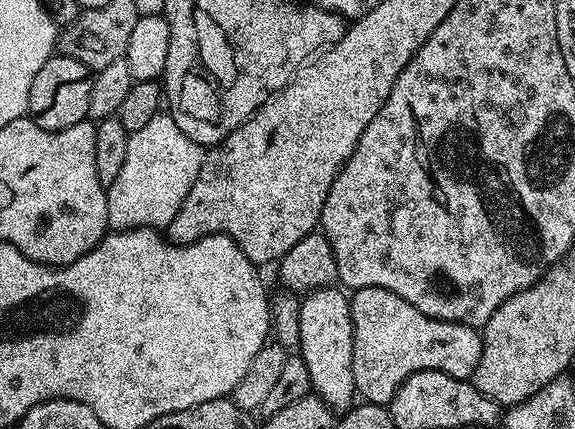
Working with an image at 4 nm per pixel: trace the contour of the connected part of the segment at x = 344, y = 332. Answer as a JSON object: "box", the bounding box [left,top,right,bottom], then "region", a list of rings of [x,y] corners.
{"box":[299,286,357,413],"region":[[[336,286],[320,287],[301,299],[299,309],[299,354],[311,373],[312,394],[317,395],[334,413],[354,406],[357,390],[353,376],[353,322],[350,296]]]}

